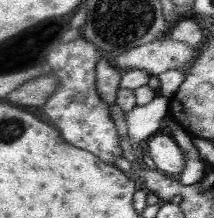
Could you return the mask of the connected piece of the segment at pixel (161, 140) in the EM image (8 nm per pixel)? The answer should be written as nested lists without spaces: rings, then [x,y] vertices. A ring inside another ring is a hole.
[[[158,131],[145,144],[146,155],[155,161],[155,169],[169,177],[181,174],[186,162],[186,153],[176,140],[164,131]]]

